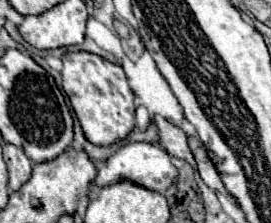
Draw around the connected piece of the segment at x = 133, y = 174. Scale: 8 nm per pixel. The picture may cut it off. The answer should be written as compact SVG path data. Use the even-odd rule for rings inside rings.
M129 142L129 144L121 146L117 152L113 152L105 160L105 164L97 170L93 188L103 188L103 186L111 186L111 184L127 180L127 182L135 182L137 186L143 186L147 190L163 194L175 178L177 178L177 168L171 164L171 156L163 148L149 144L149 142Z

